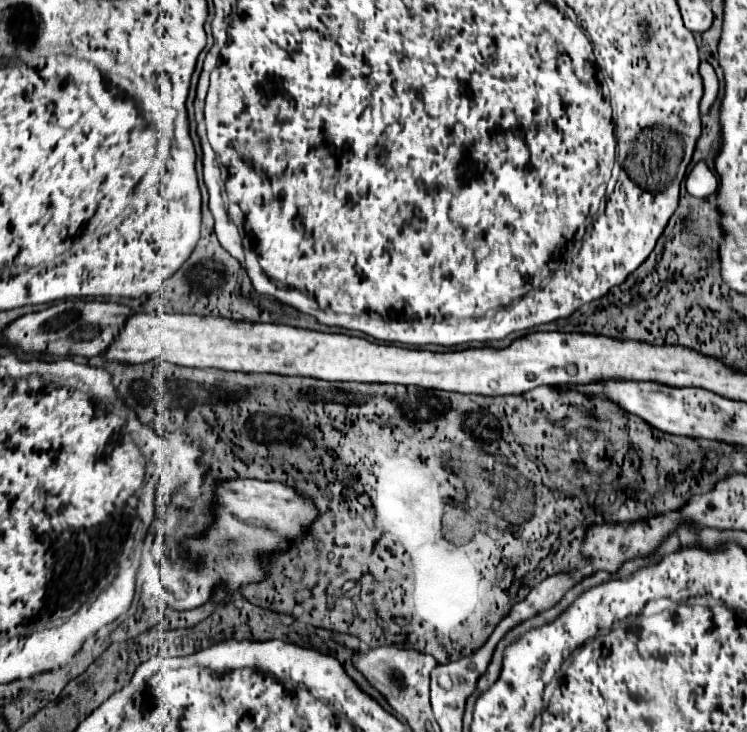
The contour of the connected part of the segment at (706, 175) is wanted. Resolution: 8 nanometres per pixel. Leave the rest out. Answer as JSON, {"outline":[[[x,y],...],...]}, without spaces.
{"outline":[[[700,160],[692,168],[692,172],[686,178],[686,188],[694,198],[708,198],[718,192],[718,176],[706,164],[706,160]]]}

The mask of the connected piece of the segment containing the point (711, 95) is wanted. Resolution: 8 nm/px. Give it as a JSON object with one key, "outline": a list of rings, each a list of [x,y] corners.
{"outline":[[[702,62],[700,64],[700,76],[702,76],[702,82],[704,82],[704,98],[702,98],[700,110],[702,110],[702,114],[708,114],[710,108],[714,106],[716,98],[718,98],[720,84],[718,84],[718,76],[716,76],[716,72],[714,72],[710,62]]]}

